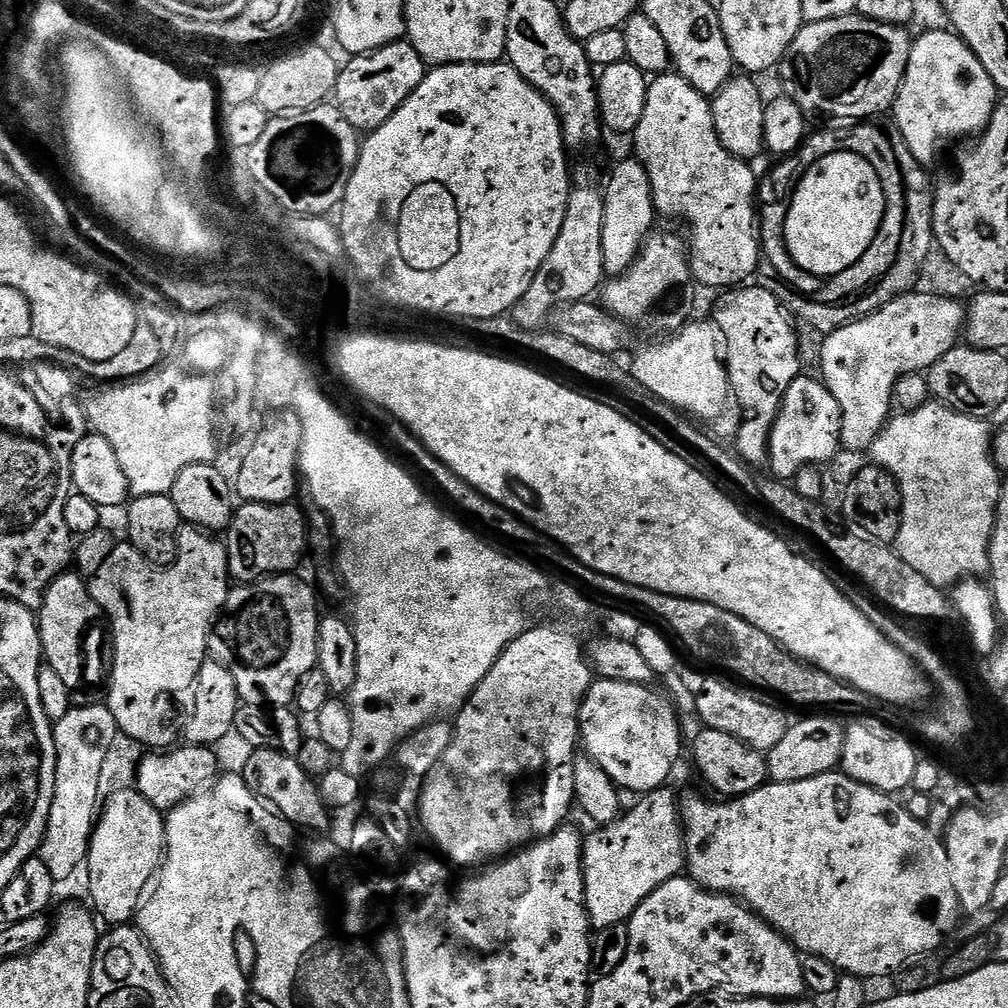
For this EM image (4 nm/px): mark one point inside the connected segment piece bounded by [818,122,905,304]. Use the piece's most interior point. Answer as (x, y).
(872, 144)

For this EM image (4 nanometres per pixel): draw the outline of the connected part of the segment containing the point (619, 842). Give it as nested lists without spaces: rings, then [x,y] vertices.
[[[665,786],[656,788],[652,792],[643,793],[643,795],[637,799],[640,801],[638,801],[629,812],[627,809],[619,820],[615,820],[612,824],[597,827],[595,830],[592,830],[596,832],[587,833],[587,835],[584,836],[584,889],[586,890],[586,910],[588,911],[588,920],[592,923],[593,929],[599,930],[606,926],[623,924],[631,920],[634,910],[638,910],[638,906],[642,906],[642,902],[646,902],[646,898],[650,898],[650,894],[654,894],[654,890],[658,890],[658,886],[677,879],[677,877],[685,871],[684,829],[680,823],[680,806],[678,796],[675,796],[670,789],[671,787]]]

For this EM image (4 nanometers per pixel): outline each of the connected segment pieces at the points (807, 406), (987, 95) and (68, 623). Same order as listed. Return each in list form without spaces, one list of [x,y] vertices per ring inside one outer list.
[[[802,374],[786,390],[780,413],[772,427],[768,439],[768,463],[775,479],[792,482],[800,470],[807,464],[823,466],[832,460],[842,449],[842,414],[838,398],[830,394],[823,379],[815,375]]]
[[[955,31],[924,32],[913,39],[910,50],[910,62],[906,66],[906,74],[902,78],[902,86],[896,95],[894,113],[895,127],[906,138],[906,146],[910,146],[910,154],[918,158],[925,166],[932,166],[936,160],[936,147],[943,136],[972,136],[983,133],[988,127],[998,103],[998,89],[986,74],[986,66],[978,62],[974,50],[966,46],[966,42]]]
[[[75,570],[63,572],[46,590],[44,604],[38,610],[42,660],[70,689],[79,689],[84,680],[84,631],[101,616],[98,602],[94,602],[85,577]]]

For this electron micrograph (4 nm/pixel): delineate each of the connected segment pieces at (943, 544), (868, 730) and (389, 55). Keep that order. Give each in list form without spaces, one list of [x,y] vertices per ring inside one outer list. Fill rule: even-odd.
[[[929,402],[913,412],[893,415],[870,449],[871,459],[885,468],[900,487],[900,529],[895,551],[922,578],[942,589],[969,578],[983,577],[983,572],[985,575],[989,571],[988,547],[996,521],[1002,472],[994,459],[993,433],[988,433],[984,424],[987,423],[981,417],[967,416],[945,404]]]
[[[848,724],[844,730],[844,745],[840,751],[839,771],[845,776],[849,776],[854,782],[870,786],[879,792],[889,794],[900,794],[905,790],[911,789],[912,779],[914,778],[914,766],[918,759],[916,748],[900,732],[895,732],[892,728],[875,728],[872,724]]]
[[[397,42],[394,44],[387,44],[373,52],[367,52],[364,56],[352,56],[349,59],[349,64],[346,63],[340,69],[340,77],[336,79],[336,91],[334,93],[334,103],[340,109],[340,113],[346,118],[346,122],[350,122],[350,126],[354,126],[361,133],[367,134],[374,131],[378,126],[382,126],[388,121],[394,113],[402,106],[402,102],[406,102],[406,98],[410,98],[410,94],[414,94],[414,90],[418,90],[418,86],[424,81],[426,75],[426,65],[423,58],[418,54],[418,50],[414,50],[414,46],[407,42]]]

